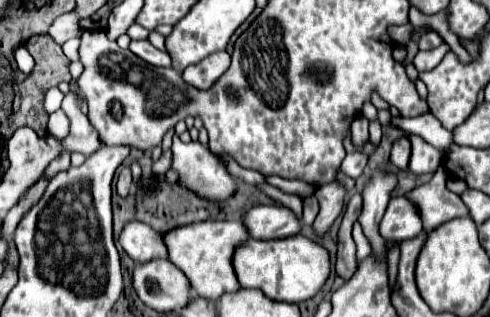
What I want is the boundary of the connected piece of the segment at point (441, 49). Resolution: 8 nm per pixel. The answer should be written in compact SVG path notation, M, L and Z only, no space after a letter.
M444 42L442 46L438 46L438 48L432 48L432 50L426 50L426 52L418 52L416 56L414 56L414 66L416 66L416 70L418 72L424 72L424 70L432 70L442 58L444 58L444 54L446 52L450 52L450 46Z

